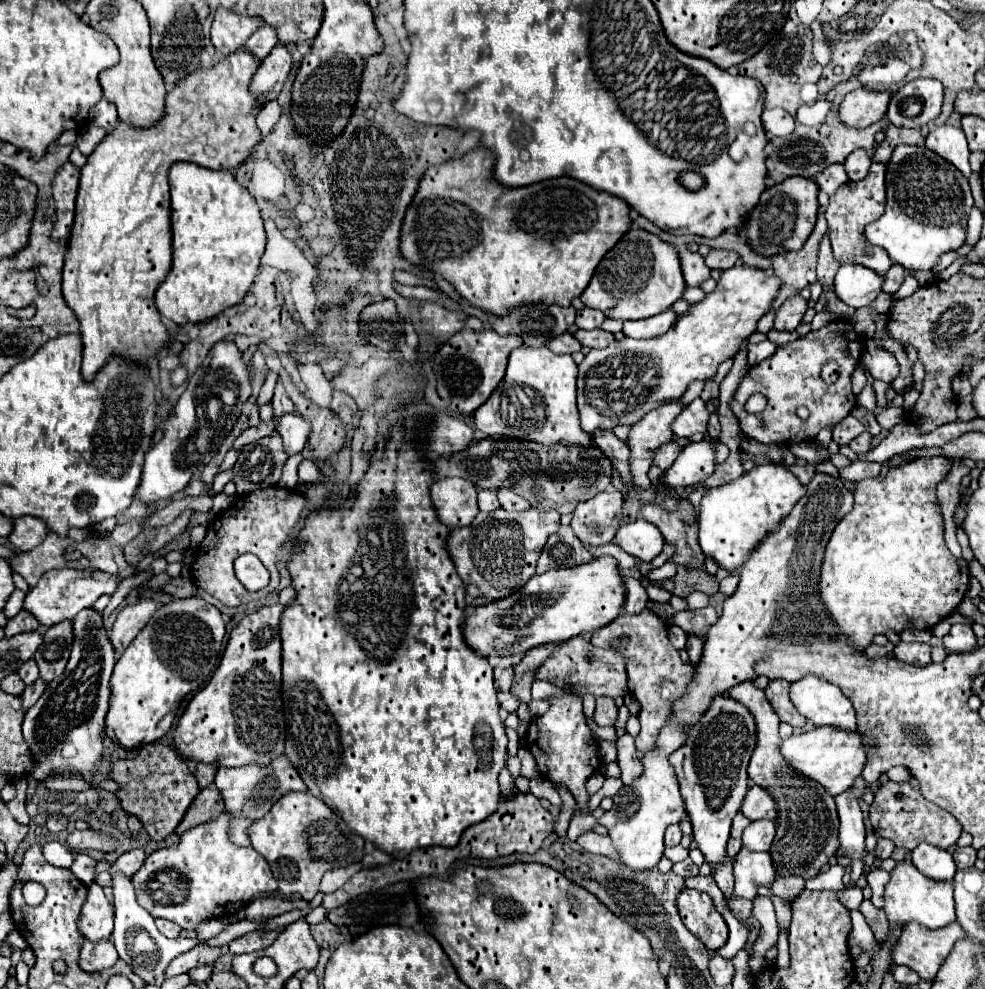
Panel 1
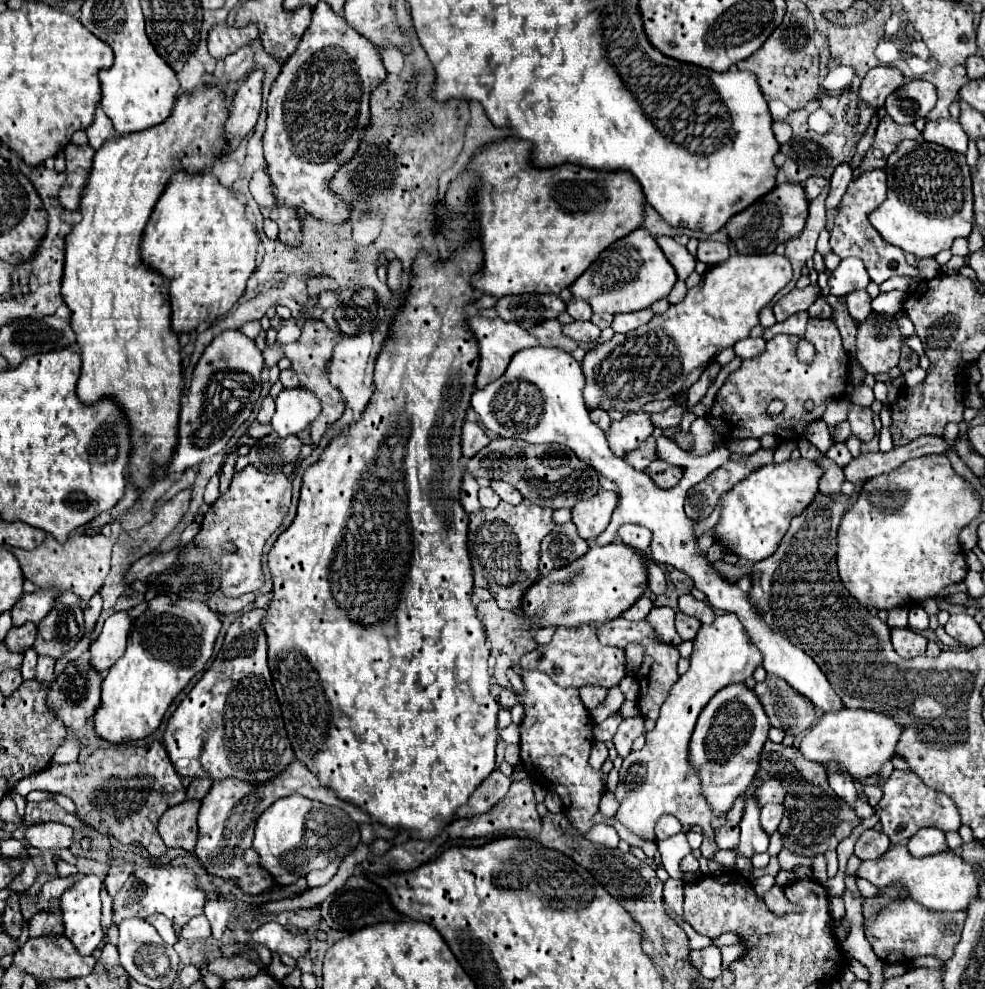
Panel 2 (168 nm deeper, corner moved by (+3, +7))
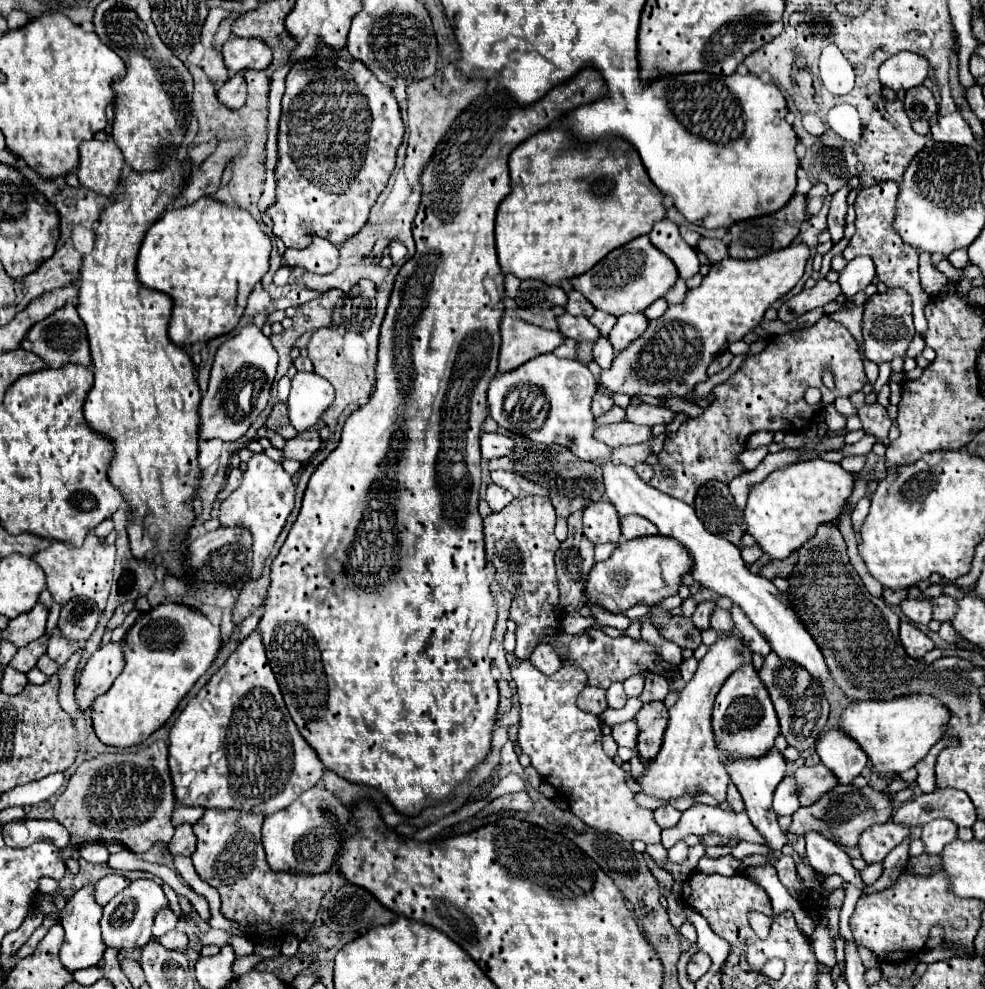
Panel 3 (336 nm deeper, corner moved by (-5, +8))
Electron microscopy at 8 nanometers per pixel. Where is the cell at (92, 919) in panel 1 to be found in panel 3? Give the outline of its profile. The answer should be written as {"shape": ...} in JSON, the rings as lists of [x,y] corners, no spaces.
{"shape":[[[95,884],[83,886],[73,898],[67,900],[67,906],[59,914],[61,926],[65,930],[65,938],[63,938],[63,944],[59,950],[59,960],[61,960],[63,968],[69,972],[97,966],[105,952],[105,944],[101,944],[101,930],[99,930],[99,918],[101,918],[103,908],[93,900],[93,888],[95,888]]]}

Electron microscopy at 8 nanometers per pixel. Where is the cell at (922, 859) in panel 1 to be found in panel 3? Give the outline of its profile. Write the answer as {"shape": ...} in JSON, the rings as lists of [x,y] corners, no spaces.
{"shape":[[[947,818],[933,820],[923,826],[921,840],[925,842],[927,854],[939,854],[945,848],[945,844],[953,842],[955,838],[957,838],[957,824],[953,824]]]}

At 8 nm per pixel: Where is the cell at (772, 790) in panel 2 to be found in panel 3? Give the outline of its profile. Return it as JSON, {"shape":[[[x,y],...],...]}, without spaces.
{"shape":[[[823,764],[817,766],[801,766],[795,772],[797,778],[797,786],[801,788],[801,806],[809,806],[815,804],[823,794],[827,794],[829,790],[833,790],[839,782],[837,776],[825,768]]]}

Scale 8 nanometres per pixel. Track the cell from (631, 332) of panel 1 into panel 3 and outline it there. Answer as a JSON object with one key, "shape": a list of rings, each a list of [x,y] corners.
{"shape":[[[625,314],[617,318],[615,328],[609,334],[609,342],[613,344],[615,352],[625,350],[631,342],[635,342],[647,328],[649,320],[643,314]]]}

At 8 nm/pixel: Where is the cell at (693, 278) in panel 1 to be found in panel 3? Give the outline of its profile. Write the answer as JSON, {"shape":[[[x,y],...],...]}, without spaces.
{"shape":[[[661,220],[653,226],[649,240],[655,248],[659,248],[665,256],[671,258],[671,262],[677,266],[677,272],[683,280],[695,276],[699,272],[699,258],[697,250],[691,248],[679,234],[677,224],[671,220]]]}

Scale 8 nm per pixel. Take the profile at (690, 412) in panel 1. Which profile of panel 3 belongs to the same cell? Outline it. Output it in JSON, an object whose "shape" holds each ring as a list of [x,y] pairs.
{"shape":[[[629,404],[625,408],[625,420],[633,424],[645,424],[645,426],[655,426],[655,424],[669,424],[673,420],[673,412],[663,408],[663,406],[651,406],[651,404]]]}

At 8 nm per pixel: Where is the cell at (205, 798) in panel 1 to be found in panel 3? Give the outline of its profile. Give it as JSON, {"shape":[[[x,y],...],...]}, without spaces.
{"shape":[[[181,824],[175,828],[175,834],[171,842],[165,848],[165,854],[169,856],[191,856],[195,852],[195,836],[193,836],[193,826],[191,824]]]}

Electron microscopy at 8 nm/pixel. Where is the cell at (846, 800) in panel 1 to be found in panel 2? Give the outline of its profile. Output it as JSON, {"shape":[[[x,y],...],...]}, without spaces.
{"shape":[[[827,769],[827,781],[831,785],[831,789],[849,805],[855,807],[857,801],[857,789],[851,777],[845,777],[845,773],[833,773],[833,769]]]}

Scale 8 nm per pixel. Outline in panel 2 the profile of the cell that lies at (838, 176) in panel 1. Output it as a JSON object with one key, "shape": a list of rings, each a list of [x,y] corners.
{"shape":[[[809,177],[807,181],[805,181],[805,193],[807,193],[807,199],[811,201],[811,199],[815,199],[821,191],[823,191],[823,187],[827,187],[827,179],[825,177]]]}

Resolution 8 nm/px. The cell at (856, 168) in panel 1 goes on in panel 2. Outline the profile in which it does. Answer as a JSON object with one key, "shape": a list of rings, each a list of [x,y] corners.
{"shape":[[[849,163],[839,165],[835,169],[833,181],[831,181],[831,191],[829,191],[829,197],[825,201],[827,209],[835,209],[837,207],[837,203],[841,201],[841,197],[843,197],[843,193],[845,193],[845,189],[847,189],[847,185],[849,185],[851,179],[853,179],[853,169],[851,169]]]}

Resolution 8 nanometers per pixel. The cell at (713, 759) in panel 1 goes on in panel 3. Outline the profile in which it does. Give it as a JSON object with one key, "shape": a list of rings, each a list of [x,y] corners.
{"shape":[[[745,644],[739,650],[743,656],[743,664],[725,680],[715,700],[713,708],[715,742],[721,754],[725,756],[761,756],[763,752],[769,752],[773,748],[773,740],[779,734],[779,722],[769,692],[765,690],[765,684],[761,682],[757,670],[753,668],[751,650]]]}

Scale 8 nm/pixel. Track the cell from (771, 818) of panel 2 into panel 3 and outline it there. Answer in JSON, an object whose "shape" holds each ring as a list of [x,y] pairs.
{"shape":[[[787,774],[775,790],[773,796],[773,810],[777,816],[795,814],[799,810],[799,788],[795,784],[795,776]]]}

